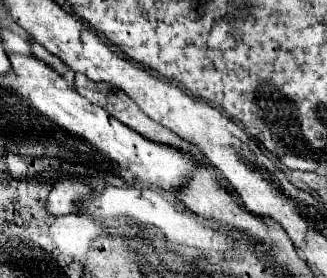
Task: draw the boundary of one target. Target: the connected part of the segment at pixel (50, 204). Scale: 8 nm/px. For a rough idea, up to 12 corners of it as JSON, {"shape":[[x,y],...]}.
{"shape":[[76,177],[58,179],[46,201],[48,215],[76,211],[90,187]]}

